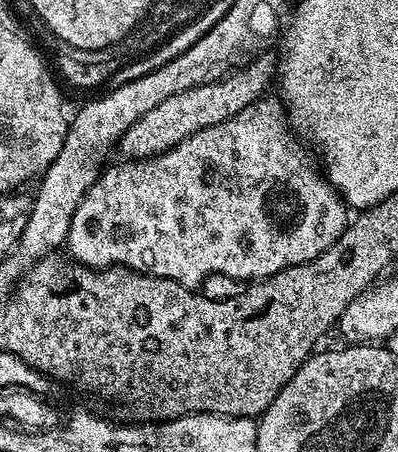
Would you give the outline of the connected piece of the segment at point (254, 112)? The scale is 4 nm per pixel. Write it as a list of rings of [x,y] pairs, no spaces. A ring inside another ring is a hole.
[[[261,99],[256,101],[250,107],[238,111],[238,115],[234,115],[214,127],[206,127],[202,131],[182,139],[182,143],[178,143],[173,149],[168,149],[156,157],[147,157],[145,161],[124,159],[121,160],[121,165],[112,165],[109,169],[107,166],[101,172],[100,178],[92,184],[90,191],[82,199],[82,203],[78,203],[78,211],[74,211],[74,219],[70,223],[70,231],[66,242],[67,256],[81,265],[93,267],[122,265],[137,271],[160,271],[163,270],[160,268],[165,265],[166,268],[172,269],[165,269],[167,270],[166,275],[171,281],[177,281],[189,287],[200,287],[207,273],[221,273],[224,277],[237,277],[238,280],[244,281],[243,283],[252,283],[257,279],[272,277],[286,267],[301,265],[307,261],[314,260],[318,255],[322,255],[322,251],[329,249],[340,238],[342,231],[348,228],[350,224],[350,216],[348,217],[348,213],[350,214],[349,206],[345,205],[344,198],[332,188],[327,176],[322,172],[317,158],[315,156],[312,158],[302,146],[295,145],[292,142],[293,134],[290,132],[290,125],[286,120],[286,110],[283,104],[279,100],[268,100]],[[132,229],[141,229],[142,232],[149,233],[152,238],[136,238],[132,234]],[[204,229],[208,229],[209,235],[212,236],[212,241],[208,237],[202,238],[200,249],[199,243],[192,240],[195,237],[202,236]],[[175,233],[180,238],[177,241],[167,241],[167,237],[172,237]]]

